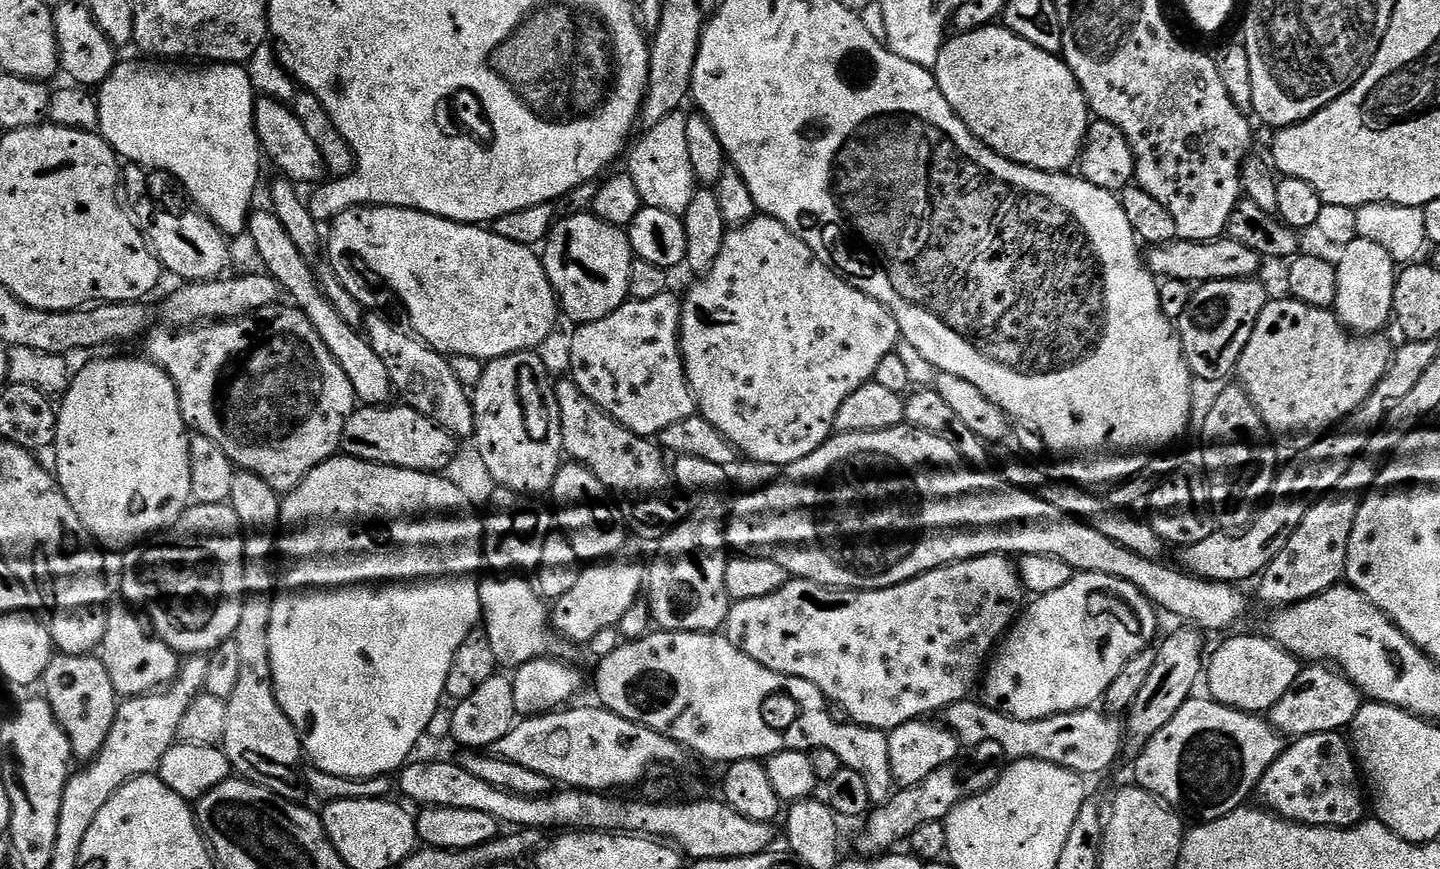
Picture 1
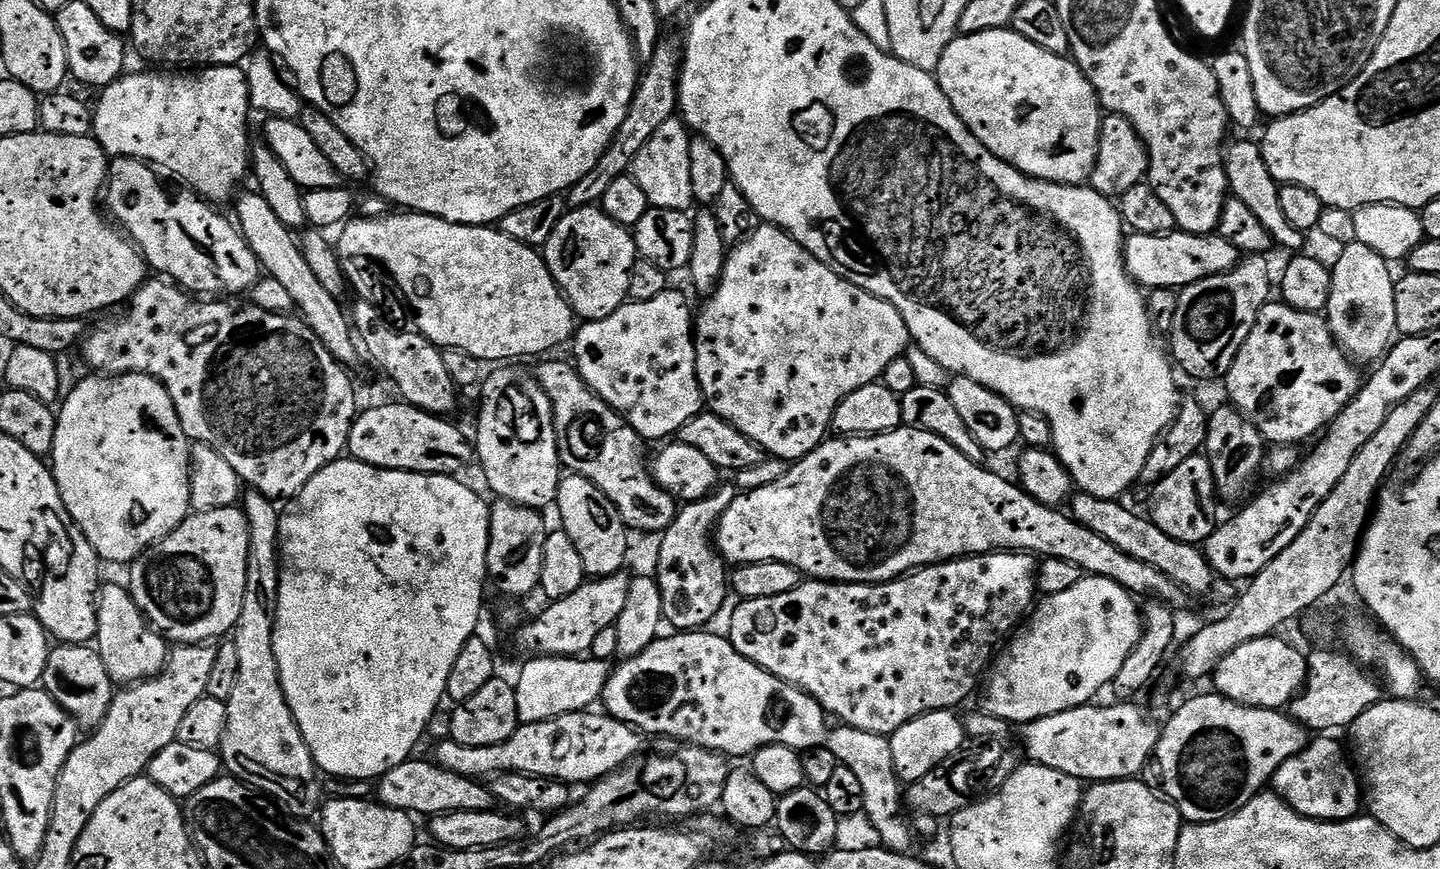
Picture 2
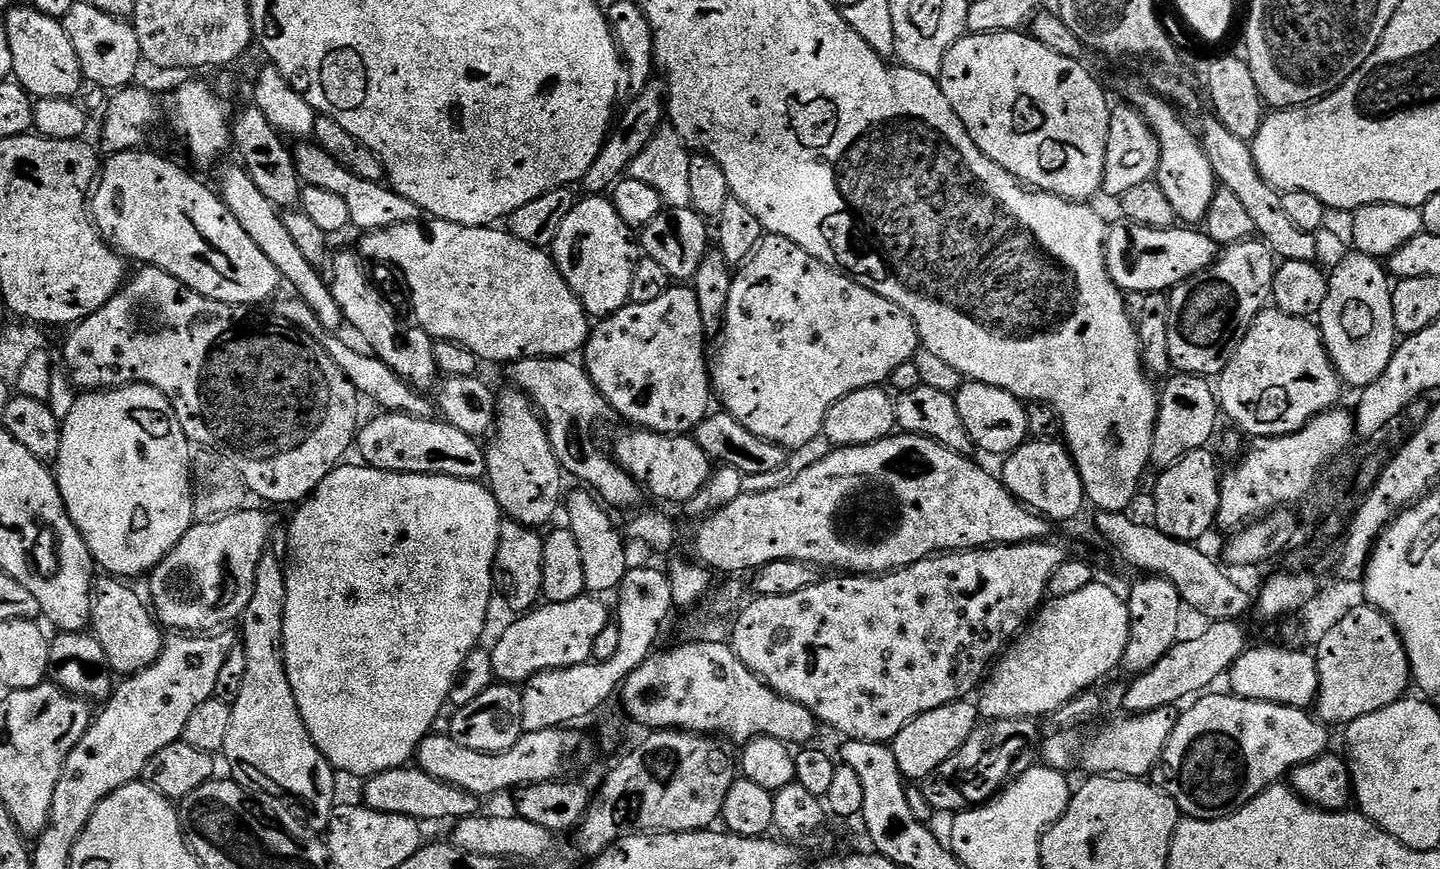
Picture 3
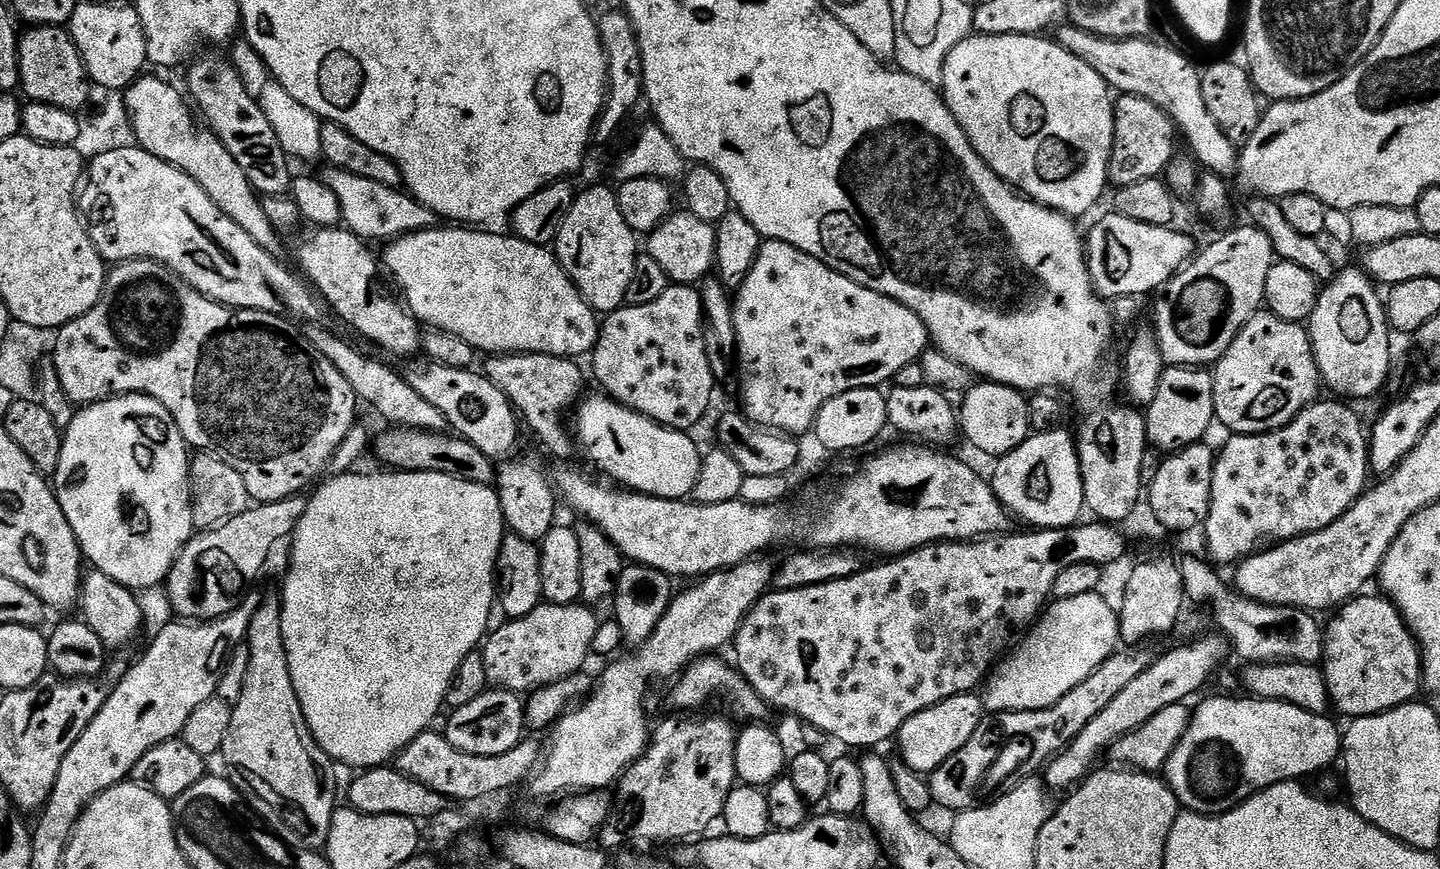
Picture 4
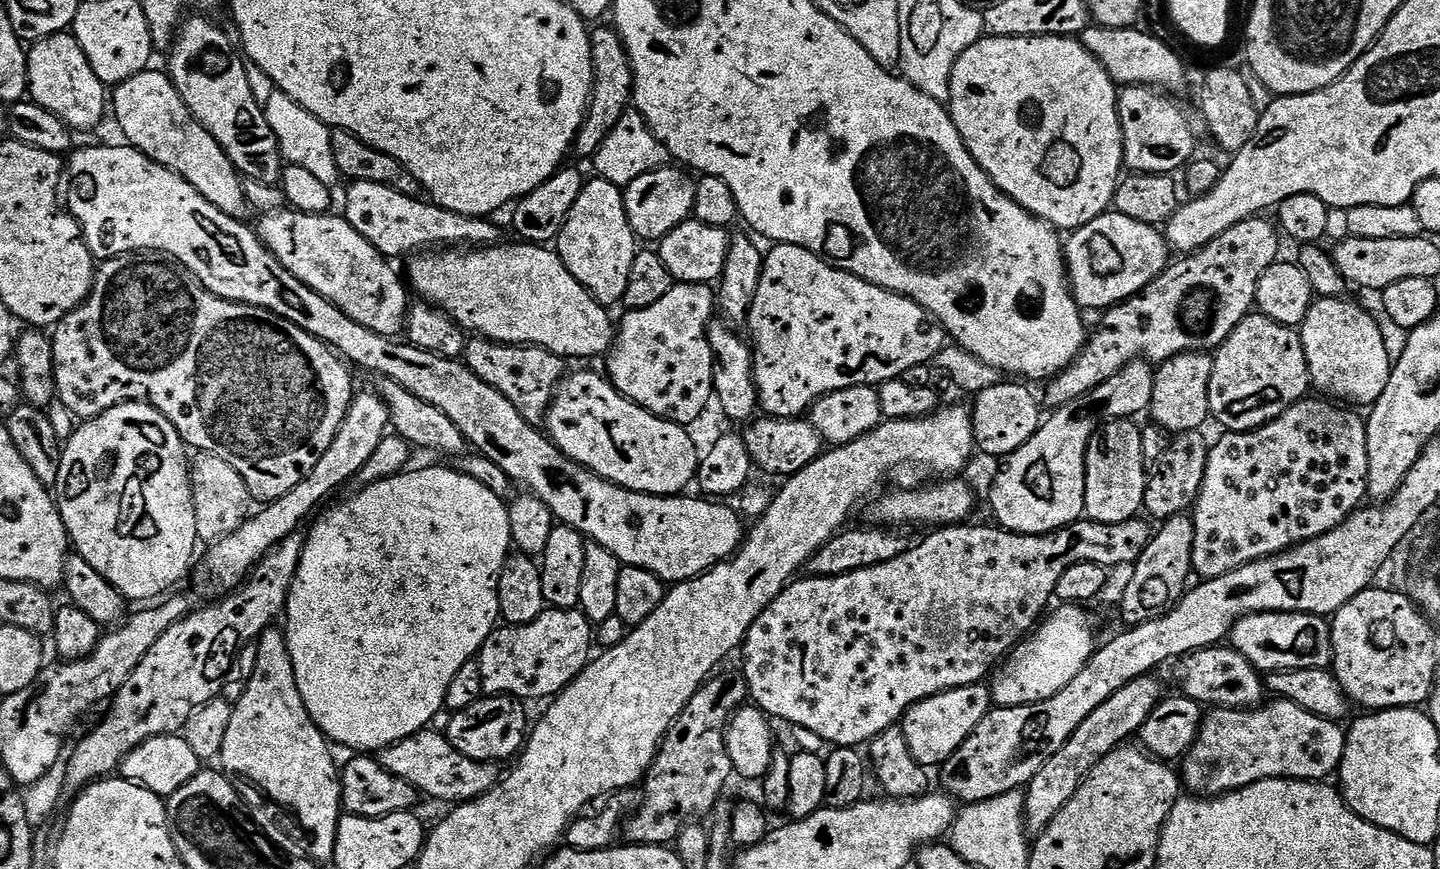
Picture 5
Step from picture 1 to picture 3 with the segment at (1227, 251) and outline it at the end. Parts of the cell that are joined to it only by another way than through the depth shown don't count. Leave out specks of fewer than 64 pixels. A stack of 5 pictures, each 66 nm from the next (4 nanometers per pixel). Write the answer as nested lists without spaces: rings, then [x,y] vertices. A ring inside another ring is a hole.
[[[1127,222],[1107,229],[1104,237],[1104,261],[1108,277],[1125,294],[1162,292],[1178,287],[1194,274],[1204,272],[1218,259],[1218,245],[1203,230],[1192,226],[1177,226],[1154,230]]]

